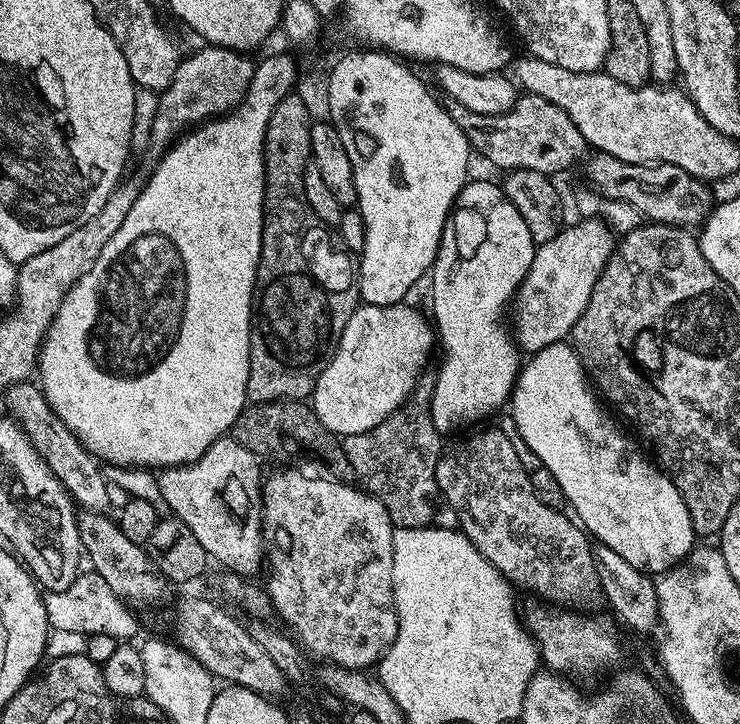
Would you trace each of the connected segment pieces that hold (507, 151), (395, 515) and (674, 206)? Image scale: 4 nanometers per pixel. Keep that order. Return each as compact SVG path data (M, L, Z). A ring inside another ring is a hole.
M521 95L510 111L500 115L477 114L456 99L446 98L444 105L451 120L466 134L469 147L504 172L528 169L556 176L587 155L588 145L574 122L560 107L539 95Z
M425 371L408 395L404 405L394 414L362 434L343 437L346 458L350 458L352 475L359 487L378 498L386 506L396 528L426 528L433 523L438 505L435 468L442 451L441 433L432 421L432 394L436 372Z
M595 153L586 161L586 176L605 198L624 201L651 223L674 225L685 230L701 227L714 207L709 185L688 175L676 165L632 165L618 158Z

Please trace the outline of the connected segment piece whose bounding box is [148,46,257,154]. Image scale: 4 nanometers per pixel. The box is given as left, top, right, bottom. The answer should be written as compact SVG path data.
M200 47L204 48L198 49L193 56L185 55L181 59L174 74L174 82L170 82L170 86L166 86L166 90L159 93L156 117L153 118L152 129L148 132L148 140L156 154L171 148L185 130L215 120L239 108L254 78L257 61L251 60L251 55L229 48Z

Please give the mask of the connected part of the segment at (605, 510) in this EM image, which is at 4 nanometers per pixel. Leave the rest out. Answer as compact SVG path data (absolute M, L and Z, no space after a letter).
M571 343L551 344L531 353L523 361L512 388L510 408L511 404L511 427L518 430L522 442L530 446L542 467L554 474L555 481L562 486L567 507L573 508L571 511L575 519L597 545L614 550L614 554L626 558L630 566L649 574L667 572L693 549L698 537L690 510L686 510L686 502L682 502L681 495L673 491L664 477L658 477L652 468L644 464L639 447L633 441L631 444L620 433L619 426L604 413L605 405L598 399L584 364Z

